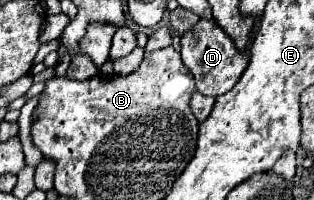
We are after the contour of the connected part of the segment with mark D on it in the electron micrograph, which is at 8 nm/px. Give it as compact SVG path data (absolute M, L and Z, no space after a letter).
M201 19L191 31L181 37L181 57L185 67L193 73L197 81L197 91L209 97L219 97L231 91L249 63L249 53L239 51L233 39L215 21L207 19Z

